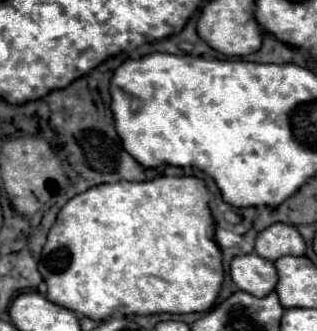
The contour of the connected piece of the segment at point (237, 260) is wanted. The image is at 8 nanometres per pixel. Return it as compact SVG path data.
M255 252L243 254L243 256L235 256L231 262L231 280L243 292L261 298L275 290L277 270L271 260L265 260Z

